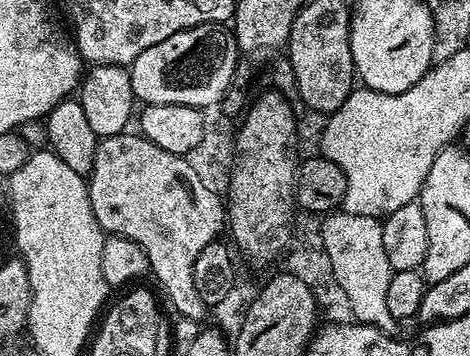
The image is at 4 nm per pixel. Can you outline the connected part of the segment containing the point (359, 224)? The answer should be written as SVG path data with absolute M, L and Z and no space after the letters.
M335 210L321 221L320 235L323 250L331 259L331 273L340 288L348 294L357 323L367 324L382 332L397 333L399 321L388 314L388 282L394 269L384 254L384 230L382 220L377 216L348 214Z

